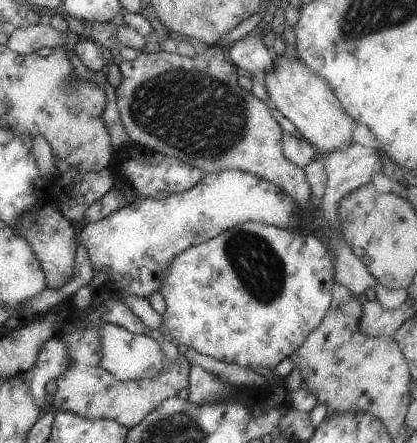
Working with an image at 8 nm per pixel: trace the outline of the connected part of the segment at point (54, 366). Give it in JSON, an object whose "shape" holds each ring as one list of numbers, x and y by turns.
{"shape":[[58,334,44,341,31,368,33,376,28,379,30,395,41,414,47,411,46,406,50,403,50,397,45,390,46,383,60,377,68,369,66,367,66,347,62,345]]}

